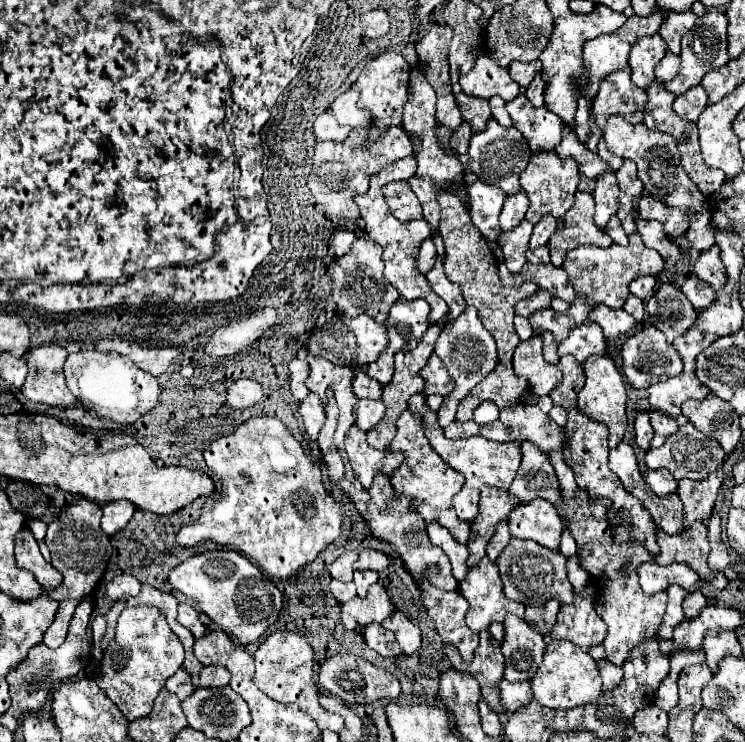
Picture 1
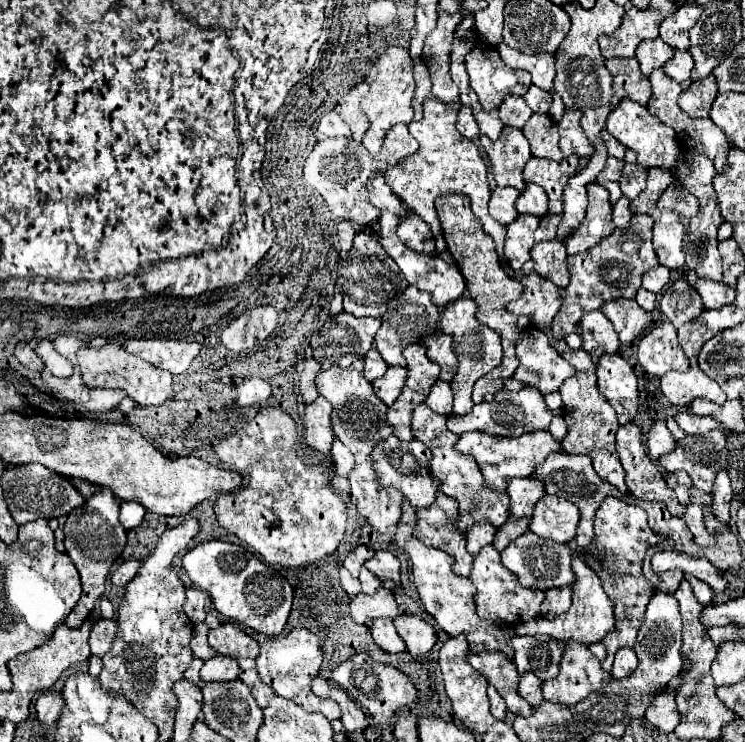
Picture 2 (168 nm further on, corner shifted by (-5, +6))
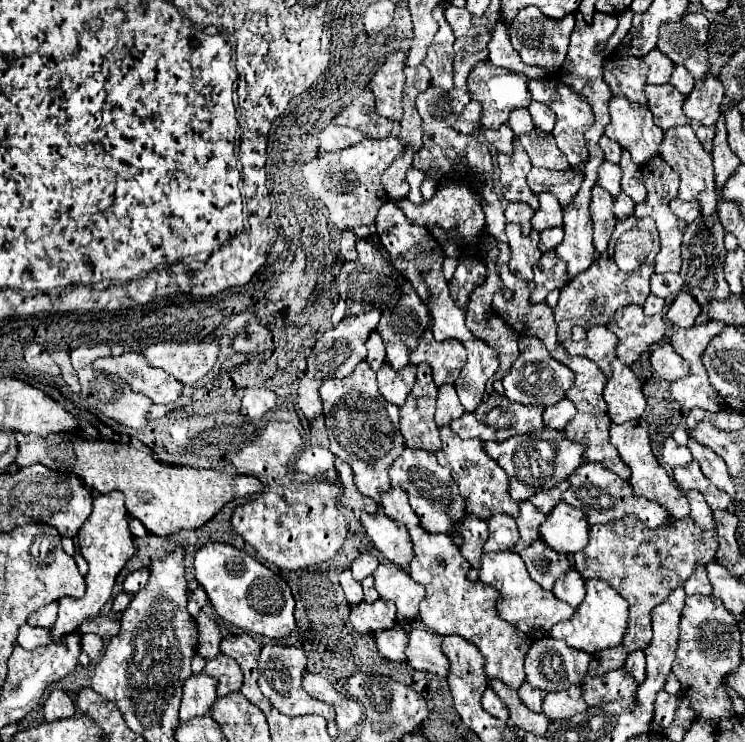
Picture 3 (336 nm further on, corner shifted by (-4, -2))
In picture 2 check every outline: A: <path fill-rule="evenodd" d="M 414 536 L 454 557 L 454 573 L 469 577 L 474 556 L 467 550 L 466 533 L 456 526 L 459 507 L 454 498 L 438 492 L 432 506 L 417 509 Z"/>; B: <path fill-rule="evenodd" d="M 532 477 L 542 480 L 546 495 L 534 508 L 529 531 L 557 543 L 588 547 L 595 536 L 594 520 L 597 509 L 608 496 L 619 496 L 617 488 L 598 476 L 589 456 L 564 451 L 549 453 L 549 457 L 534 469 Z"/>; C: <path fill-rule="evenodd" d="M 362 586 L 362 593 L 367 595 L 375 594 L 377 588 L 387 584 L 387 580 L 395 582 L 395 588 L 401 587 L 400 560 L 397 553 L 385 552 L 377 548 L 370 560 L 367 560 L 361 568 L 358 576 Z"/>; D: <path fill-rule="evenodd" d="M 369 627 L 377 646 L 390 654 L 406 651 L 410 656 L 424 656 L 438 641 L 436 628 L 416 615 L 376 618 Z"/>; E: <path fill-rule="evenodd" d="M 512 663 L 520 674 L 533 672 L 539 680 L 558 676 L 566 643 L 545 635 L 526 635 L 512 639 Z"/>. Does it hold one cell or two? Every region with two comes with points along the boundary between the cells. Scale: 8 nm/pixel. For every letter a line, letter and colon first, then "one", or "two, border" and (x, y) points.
A: one
B: two, border (546, 494), (561, 495), (578, 509), (579, 520), (573, 543)
C: two, border (363, 567), (366, 567), (383, 583)
D: two, border (394, 619), (393, 625), (406, 650)
E: one

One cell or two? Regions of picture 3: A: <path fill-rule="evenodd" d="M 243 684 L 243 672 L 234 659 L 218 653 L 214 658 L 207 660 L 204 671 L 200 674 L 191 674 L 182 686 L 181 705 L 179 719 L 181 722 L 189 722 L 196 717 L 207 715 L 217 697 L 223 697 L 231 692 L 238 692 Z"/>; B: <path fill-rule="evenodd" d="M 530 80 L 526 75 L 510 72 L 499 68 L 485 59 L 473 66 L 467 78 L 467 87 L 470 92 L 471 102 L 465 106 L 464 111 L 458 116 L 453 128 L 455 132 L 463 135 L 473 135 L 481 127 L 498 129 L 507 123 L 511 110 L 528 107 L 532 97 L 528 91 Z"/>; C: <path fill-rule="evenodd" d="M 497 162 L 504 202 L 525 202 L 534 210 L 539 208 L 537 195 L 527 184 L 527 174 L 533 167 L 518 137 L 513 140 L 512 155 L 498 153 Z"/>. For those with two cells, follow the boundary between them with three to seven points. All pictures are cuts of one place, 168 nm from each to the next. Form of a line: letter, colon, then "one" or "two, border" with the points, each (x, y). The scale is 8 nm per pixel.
A: two, border (204, 670), (216, 681), (214, 688), (217, 696)
B: two, border (471, 101), (475, 100), (479, 104), (479, 123), (481, 126)
C: one

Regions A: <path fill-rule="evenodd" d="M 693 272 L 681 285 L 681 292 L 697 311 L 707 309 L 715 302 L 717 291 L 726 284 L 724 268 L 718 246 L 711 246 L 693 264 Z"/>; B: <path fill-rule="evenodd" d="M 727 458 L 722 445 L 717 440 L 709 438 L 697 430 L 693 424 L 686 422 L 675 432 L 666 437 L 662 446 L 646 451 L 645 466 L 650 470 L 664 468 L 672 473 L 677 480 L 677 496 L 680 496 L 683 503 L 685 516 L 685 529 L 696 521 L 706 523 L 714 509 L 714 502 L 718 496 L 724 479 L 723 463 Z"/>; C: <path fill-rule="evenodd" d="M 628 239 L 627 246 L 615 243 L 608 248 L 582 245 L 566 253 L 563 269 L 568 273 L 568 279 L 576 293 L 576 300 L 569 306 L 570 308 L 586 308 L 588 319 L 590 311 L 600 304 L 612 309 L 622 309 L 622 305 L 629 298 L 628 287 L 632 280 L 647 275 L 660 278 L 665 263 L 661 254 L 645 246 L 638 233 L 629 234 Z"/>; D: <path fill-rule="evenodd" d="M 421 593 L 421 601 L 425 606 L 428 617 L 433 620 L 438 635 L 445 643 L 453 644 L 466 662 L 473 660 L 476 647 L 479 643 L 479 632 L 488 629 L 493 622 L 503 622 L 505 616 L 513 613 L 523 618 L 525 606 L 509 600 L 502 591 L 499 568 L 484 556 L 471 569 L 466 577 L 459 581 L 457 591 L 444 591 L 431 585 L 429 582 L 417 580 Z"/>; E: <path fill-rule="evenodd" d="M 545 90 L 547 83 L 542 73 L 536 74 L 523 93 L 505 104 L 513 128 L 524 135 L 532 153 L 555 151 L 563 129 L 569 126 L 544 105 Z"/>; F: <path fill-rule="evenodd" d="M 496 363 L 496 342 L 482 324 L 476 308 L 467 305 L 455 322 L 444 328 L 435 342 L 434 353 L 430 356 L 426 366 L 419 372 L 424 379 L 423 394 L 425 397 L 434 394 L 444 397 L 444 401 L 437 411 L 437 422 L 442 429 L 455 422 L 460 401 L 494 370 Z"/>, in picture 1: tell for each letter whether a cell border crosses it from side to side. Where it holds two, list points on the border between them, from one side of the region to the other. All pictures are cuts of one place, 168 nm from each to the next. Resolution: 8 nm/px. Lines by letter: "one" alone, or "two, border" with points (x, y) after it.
A: two, border (694, 274), (705, 280), (716, 291)
B: two, border (722, 463), (704, 479), (691, 480), (683, 478), (677, 481)
C: one
D: two, border (457, 590), (468, 605), (465, 615), (466, 624), (478, 633)
E: two, border (523, 93), (534, 105), (543, 105)
F: two, border (435, 352), (445, 366), (453, 383), (451, 390), (444, 397)

